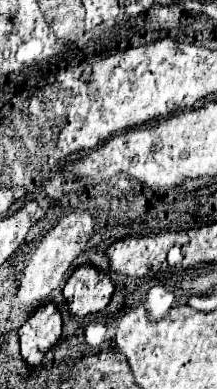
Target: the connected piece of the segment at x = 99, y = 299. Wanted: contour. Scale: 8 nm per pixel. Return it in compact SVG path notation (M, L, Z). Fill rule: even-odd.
M79 266L63 288L63 298L73 318L83 318L93 312L101 312L113 294L113 284L107 274L93 266Z

